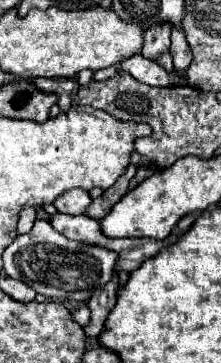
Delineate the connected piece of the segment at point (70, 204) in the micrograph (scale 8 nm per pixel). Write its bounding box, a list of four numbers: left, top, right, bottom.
[53,190,91,214]

